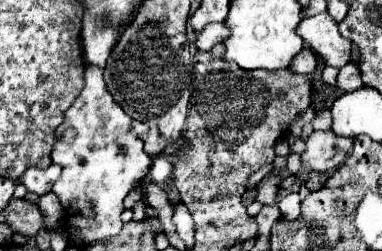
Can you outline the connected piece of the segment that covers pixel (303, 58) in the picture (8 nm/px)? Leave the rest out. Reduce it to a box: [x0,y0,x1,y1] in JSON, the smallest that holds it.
[289,43,317,75]

